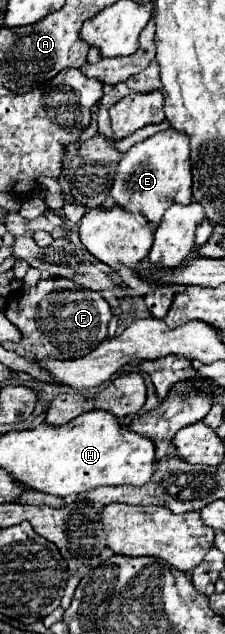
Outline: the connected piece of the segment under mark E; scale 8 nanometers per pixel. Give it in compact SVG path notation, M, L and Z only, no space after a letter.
M173 129L161 131L137 145L133 145L117 163L115 181L111 187L115 205L129 213L141 213L151 225L159 225L163 213L173 205L191 203L191 159L189 139Z

